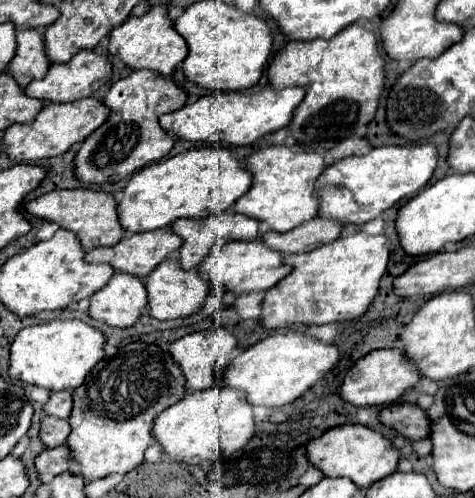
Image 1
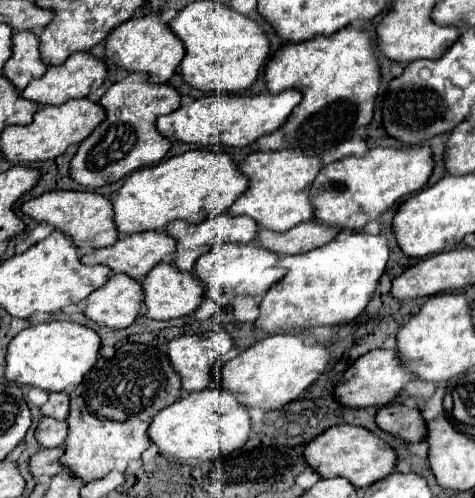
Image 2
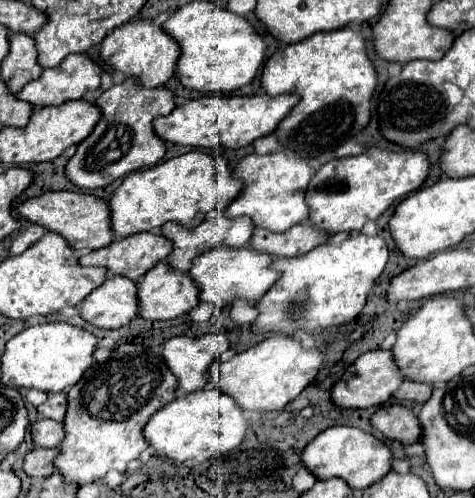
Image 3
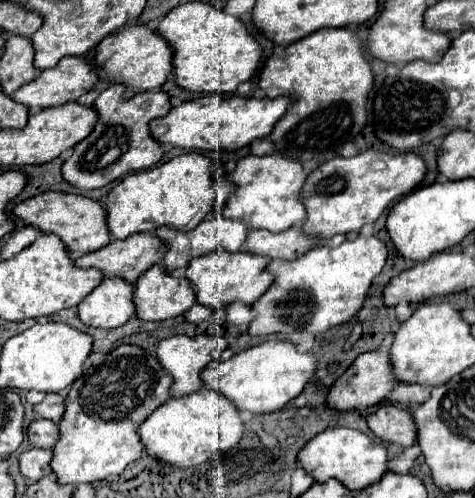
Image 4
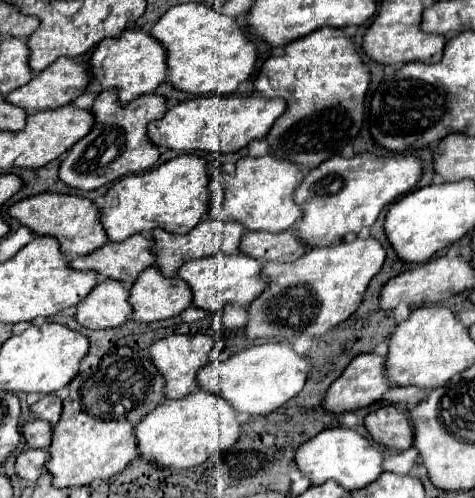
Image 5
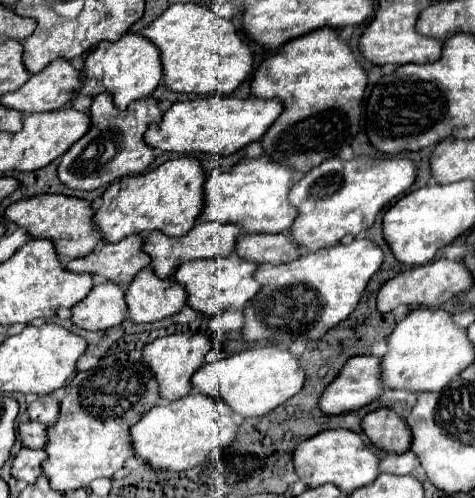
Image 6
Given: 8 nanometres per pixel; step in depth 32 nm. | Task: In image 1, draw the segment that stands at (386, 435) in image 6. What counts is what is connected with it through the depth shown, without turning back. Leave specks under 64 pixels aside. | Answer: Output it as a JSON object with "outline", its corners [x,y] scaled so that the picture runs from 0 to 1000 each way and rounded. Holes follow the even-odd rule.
{"outline":[[[859,807],[813,815],[800,827],[800,843],[863,884],[901,880],[909,867],[909,843],[897,823]]]}

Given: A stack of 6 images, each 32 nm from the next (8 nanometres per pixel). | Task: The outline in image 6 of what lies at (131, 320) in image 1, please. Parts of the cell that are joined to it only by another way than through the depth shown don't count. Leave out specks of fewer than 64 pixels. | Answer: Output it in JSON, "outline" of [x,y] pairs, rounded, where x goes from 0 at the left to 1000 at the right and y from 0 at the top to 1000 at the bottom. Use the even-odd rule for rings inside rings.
{"outline":[[[232,562],[206,566],[152,622],[152,647],[177,663],[223,663],[265,643],[261,582]]]}

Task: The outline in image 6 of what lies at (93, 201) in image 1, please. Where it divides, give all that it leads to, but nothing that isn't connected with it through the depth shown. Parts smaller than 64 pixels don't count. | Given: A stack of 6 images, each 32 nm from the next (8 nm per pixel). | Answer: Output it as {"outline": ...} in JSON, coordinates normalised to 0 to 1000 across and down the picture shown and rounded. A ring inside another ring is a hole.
{"outline":[[[84,390],[59,402],[29,406],[13,418],[13,438],[55,458],[67,478],[105,478],[118,490],[118,506],[126,514],[164,518],[194,506],[219,478],[211,474],[211,458],[198,446],[198,418],[185,402],[131,394],[131,390]]]}

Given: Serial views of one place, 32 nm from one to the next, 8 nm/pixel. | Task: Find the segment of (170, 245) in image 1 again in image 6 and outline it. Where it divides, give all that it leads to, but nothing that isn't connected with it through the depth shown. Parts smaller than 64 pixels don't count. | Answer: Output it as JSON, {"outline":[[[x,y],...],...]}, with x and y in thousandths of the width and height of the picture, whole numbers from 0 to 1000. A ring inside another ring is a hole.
{"outline":[[[295,470],[265,474],[244,490],[211,490],[198,506],[173,518],[135,522],[135,534],[152,546],[194,546],[223,562],[236,562],[265,578],[282,554],[316,534],[316,514],[303,506],[303,478]],[[147,534],[189,534],[189,538],[147,538]]]}

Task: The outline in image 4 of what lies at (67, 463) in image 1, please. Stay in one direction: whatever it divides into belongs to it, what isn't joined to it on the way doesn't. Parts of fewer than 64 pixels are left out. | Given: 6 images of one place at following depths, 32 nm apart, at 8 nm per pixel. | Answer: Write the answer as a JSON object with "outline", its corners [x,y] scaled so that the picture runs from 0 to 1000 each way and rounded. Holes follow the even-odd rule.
{"outline":[[[63,900],[42,916],[42,944],[59,968],[76,968],[109,948],[105,924],[109,924],[109,904]]]}

